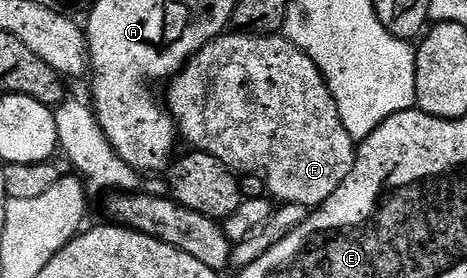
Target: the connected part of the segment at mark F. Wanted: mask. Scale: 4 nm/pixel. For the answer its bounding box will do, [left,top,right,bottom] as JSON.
[167,33,357,209]

